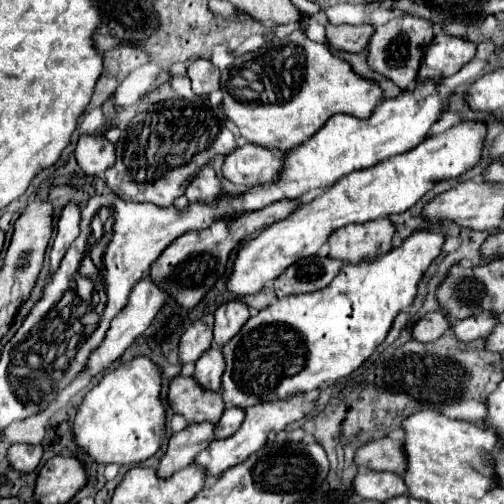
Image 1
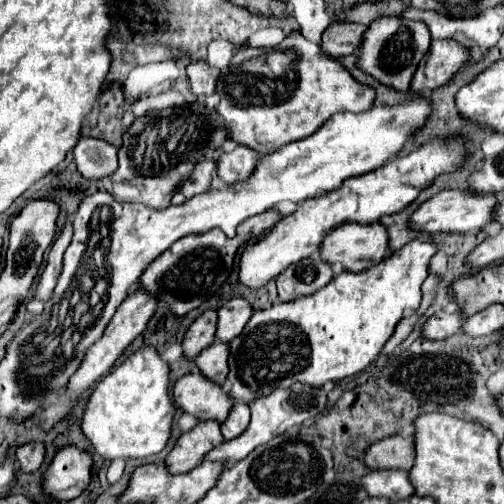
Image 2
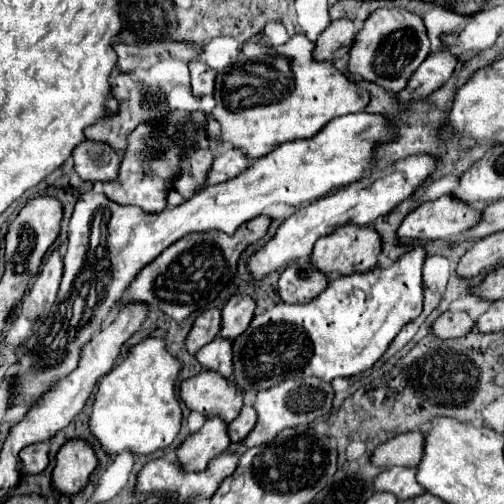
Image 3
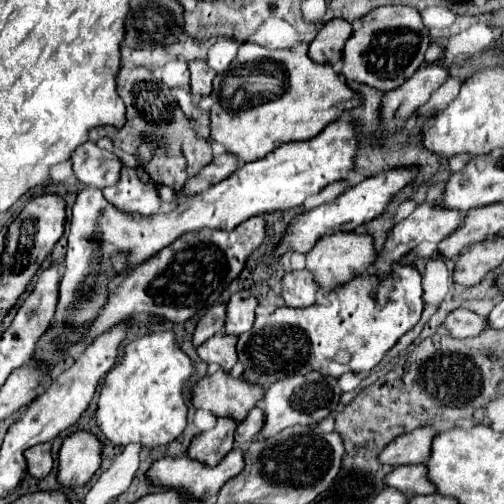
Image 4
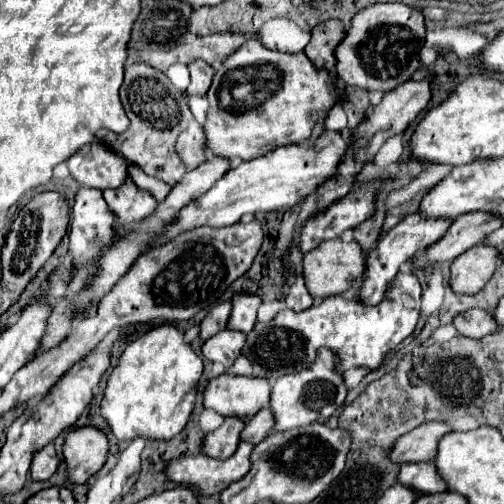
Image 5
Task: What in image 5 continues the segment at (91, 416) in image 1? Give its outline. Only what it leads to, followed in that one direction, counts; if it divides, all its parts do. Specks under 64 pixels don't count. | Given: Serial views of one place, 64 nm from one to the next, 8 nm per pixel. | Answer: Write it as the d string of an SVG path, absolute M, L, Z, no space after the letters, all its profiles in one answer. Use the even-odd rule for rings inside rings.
M158 324L130 342L122 352L104 390L102 416L108 420L118 440L132 440L138 436L156 440L174 438L182 432L194 410L202 372L204 362L184 340L184 334L174 324Z

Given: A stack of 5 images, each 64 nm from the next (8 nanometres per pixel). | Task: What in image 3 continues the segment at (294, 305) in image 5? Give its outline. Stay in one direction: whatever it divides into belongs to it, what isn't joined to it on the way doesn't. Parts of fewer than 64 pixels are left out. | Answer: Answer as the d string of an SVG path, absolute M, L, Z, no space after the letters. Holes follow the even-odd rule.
M292 264L280 276L280 298L286 304L306 304L308 300L314 300L326 288L326 284L326 276L312 264Z

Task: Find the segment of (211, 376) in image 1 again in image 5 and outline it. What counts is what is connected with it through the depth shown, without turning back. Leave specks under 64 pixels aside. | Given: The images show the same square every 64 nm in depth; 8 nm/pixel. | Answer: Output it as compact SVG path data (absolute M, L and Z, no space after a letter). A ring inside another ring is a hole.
M222 330L216 336L212 336L210 340L204 342L202 346L202 354L210 360L210 362L220 362L226 368L230 368L230 364L238 358L242 346L244 346L246 334L236 332L236 330Z

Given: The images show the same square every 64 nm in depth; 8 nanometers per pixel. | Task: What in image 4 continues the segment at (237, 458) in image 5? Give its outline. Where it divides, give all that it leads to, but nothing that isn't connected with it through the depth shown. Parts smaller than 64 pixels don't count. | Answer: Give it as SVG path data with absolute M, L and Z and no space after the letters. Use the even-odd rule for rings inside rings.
M240 448L232 450L218 466L206 466L206 464L200 464L188 456L182 456L182 458L160 458L156 464L152 464L148 476L150 480L158 480L162 486L166 488L176 488L176 490L184 490L188 494L192 494L194 498L200 498L200 500L208 500L212 496L216 496L220 492L220 488L232 478L232 476L238 476L240 470L244 468L244 452Z

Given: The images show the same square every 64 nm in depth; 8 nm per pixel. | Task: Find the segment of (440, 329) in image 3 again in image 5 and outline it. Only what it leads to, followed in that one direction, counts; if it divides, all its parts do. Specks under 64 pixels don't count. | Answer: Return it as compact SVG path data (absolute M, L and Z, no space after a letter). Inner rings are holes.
M472 308L472 310L456 316L454 326L458 328L458 332L462 336L468 336L468 338L484 338L500 328L496 324L492 312L486 312L480 308Z

